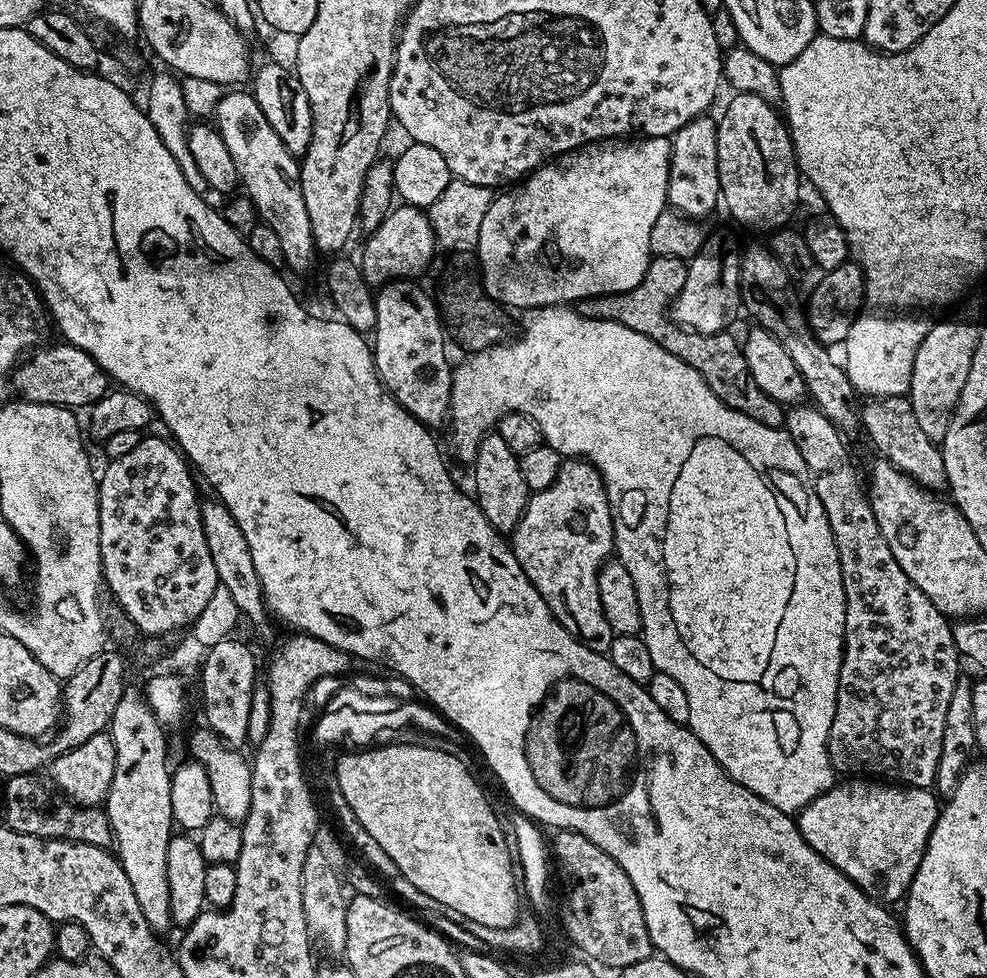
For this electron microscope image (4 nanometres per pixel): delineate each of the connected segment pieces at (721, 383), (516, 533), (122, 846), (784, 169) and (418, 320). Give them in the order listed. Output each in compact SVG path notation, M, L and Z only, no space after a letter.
M656 256L649 259L644 281L638 286L634 286L625 292L608 292L605 296L589 298L583 301L583 311L587 316L595 320L613 320L622 326L630 326L630 330L638 330L638 334L646 334L646 338L658 342L658 346L662 346L662 350L674 354L679 360L686 362L686 366L694 366L694 370L698 370L698 374L702 374L706 386L710 386L710 390L714 390L714 394L718 394L718 398L726 407L738 410L738 414L746 414L746 418L754 418L754 422L762 422L762 426L783 428L786 415L785 405L778 403L774 398L770 398L770 394L766 394L766 390L762 390L762 386L758 386L758 382L754 382L744 357L741 341L739 339L735 340L730 334L731 331L698 334L690 328L680 327L672 319L670 309L676 299L676 295L682 290L682 286L686 286L687 273L688 265L683 259Z
M583 458L565 459L558 478L546 490L529 495L524 516L510 534L518 566L550 606L554 618L577 642L595 652L607 653L614 635L606 614L602 614L598 574L604 561L613 555L615 543L612 507L604 480Z
M132 690L125 691L122 702L118 702L118 710L114 710L114 718L110 725L110 735L114 742L114 782L110 782L106 811L112 827L114 852L120 861L122 870L126 870L126 878L130 878L130 886L134 886L134 898L138 898L138 906L142 906L142 914L150 924L153 932L164 934L167 928L173 927L170 914L170 885L166 883L166 846L170 846L170 838L174 834L172 818L172 773L168 764L168 736L165 729L152 713L152 708L143 695Z
M737 92L731 97L733 100L724 108L724 113L718 116L716 133L718 134L718 178L720 179L720 195L723 207L728 207L728 212L740 224L745 224L748 228L761 228L764 234L771 233L773 230L783 228L789 223L788 220L796 212L796 203L800 200L800 184L802 177L799 168L796 167L796 152L792 148L792 136L788 133L787 123L779 111L773 105L768 104L758 94L746 94Z
M401 278L389 280L387 284L379 285L374 296L376 305L376 326L374 337L371 341L372 357L376 360L376 373L380 376L380 382L386 391L397 400L405 410L419 424L433 430L439 429L448 419L448 407L452 397L452 373L453 365L448 365L448 352L444 349L444 336L446 340L446 329L437 301L423 288L416 284L415 279Z

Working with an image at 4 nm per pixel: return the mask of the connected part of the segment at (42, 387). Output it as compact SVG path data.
M67 342L59 343L49 343L35 349L30 358L25 359L15 369L15 391L17 388L23 399L35 404L63 404L73 410L81 410L80 408L84 407L87 409L97 404L105 392L109 391L108 375L100 369L94 358L90 358L90 354L86 354L86 350L78 350Z

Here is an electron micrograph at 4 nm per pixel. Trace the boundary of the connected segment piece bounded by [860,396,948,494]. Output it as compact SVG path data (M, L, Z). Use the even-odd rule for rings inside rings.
M882 396L872 398L860 409L860 423L863 435L872 439L883 459L891 462L895 468L918 481L922 487L937 494L945 491L948 479L944 465L944 453L937 441L926 438L926 433L918 427L918 418L914 418L912 403L907 396Z

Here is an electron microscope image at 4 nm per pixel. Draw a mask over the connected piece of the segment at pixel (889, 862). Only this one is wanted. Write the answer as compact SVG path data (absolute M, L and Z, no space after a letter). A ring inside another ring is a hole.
M844 778L798 813L802 838L854 886L885 906L903 901L940 815L935 791L905 788L875 778Z

